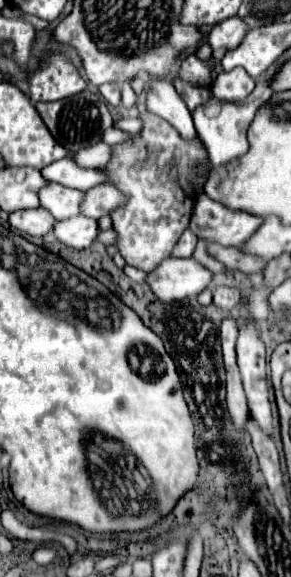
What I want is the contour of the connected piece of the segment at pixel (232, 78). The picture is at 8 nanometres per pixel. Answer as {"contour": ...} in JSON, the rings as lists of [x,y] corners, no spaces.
{"contour":[[[236,67],[232,71],[218,73],[210,93],[212,97],[222,101],[242,101],[252,93],[254,85],[254,79],[242,67]]]}

